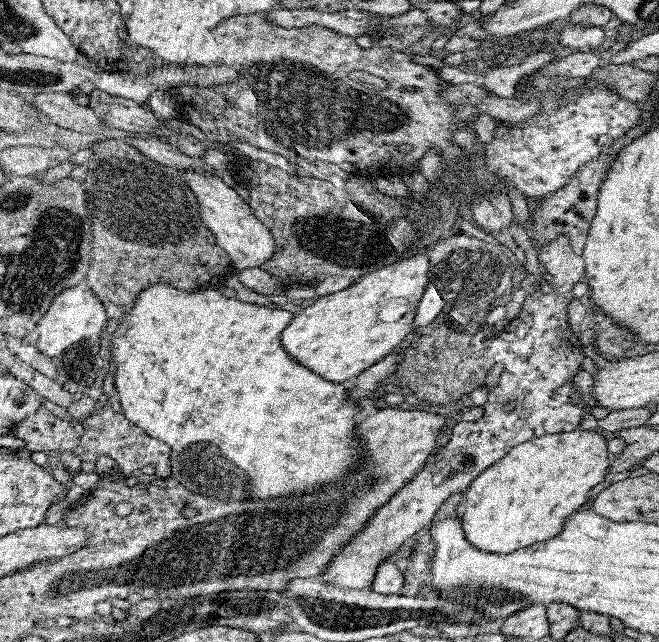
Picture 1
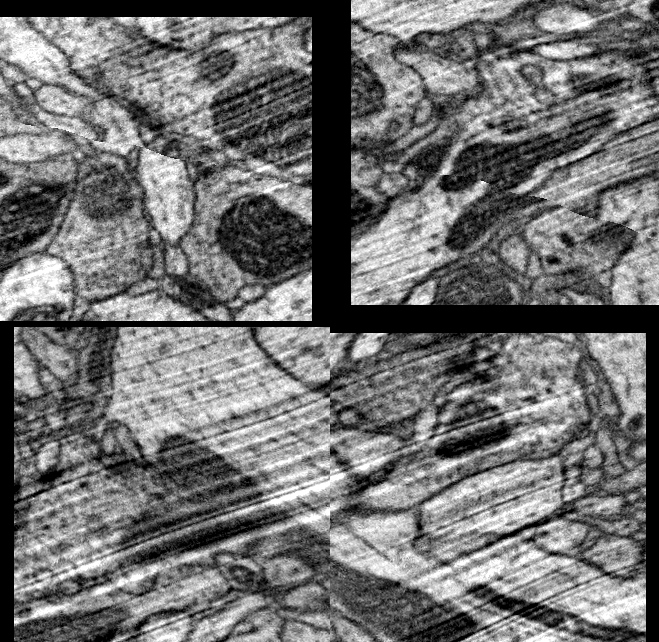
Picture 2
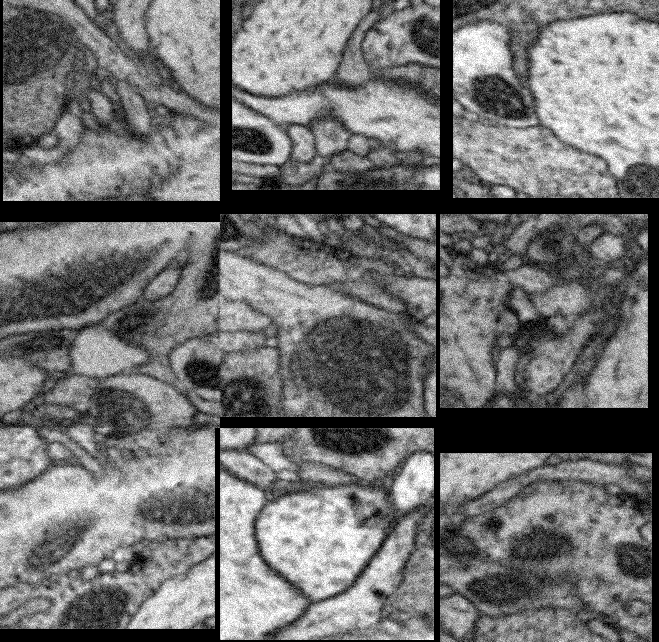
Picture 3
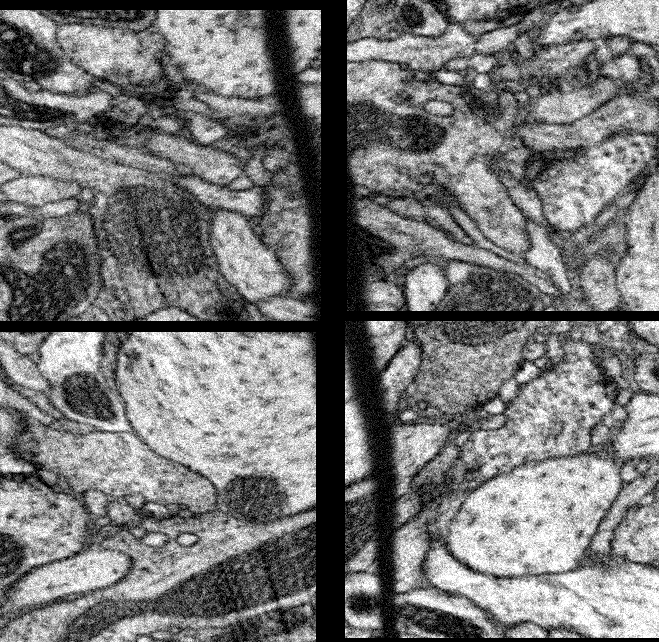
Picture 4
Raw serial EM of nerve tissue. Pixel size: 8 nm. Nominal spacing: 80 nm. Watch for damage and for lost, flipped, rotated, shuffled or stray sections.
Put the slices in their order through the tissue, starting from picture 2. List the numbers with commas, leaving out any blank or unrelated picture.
2, 1, 4, 3

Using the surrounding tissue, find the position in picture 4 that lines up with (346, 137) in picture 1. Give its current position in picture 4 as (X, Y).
(368, 160)

